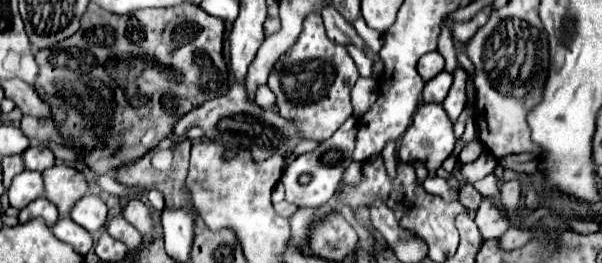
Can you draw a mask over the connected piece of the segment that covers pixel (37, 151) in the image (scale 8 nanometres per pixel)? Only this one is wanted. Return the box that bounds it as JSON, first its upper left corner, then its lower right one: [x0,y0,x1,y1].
[22,145,56,173]

